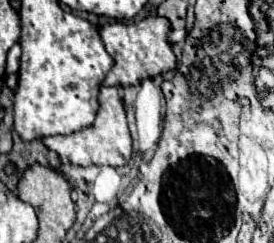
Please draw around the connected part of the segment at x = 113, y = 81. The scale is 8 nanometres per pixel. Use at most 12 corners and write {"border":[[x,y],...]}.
{"border":[[170,21],[108,23],[104,85],[140,85],[176,69]]}

